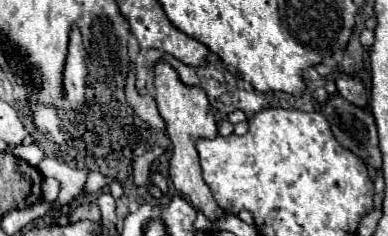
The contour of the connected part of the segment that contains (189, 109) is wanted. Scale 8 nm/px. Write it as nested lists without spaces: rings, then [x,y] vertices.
[[[155,61],[155,101],[157,101],[157,109],[159,115],[163,117],[165,125],[167,125],[167,135],[173,141],[173,157],[169,161],[169,177],[175,185],[175,189],[189,197],[189,201],[203,211],[209,219],[217,219],[223,215],[223,209],[215,203],[207,183],[201,177],[201,167],[199,167],[199,155],[195,149],[197,139],[213,139],[217,135],[217,123],[215,117],[209,109],[209,101],[207,95],[203,93],[203,89],[199,87],[191,87],[191,85],[183,85],[183,81],[179,81],[179,75],[175,73],[175,69],[171,69],[171,65],[167,65],[165,61]]]

